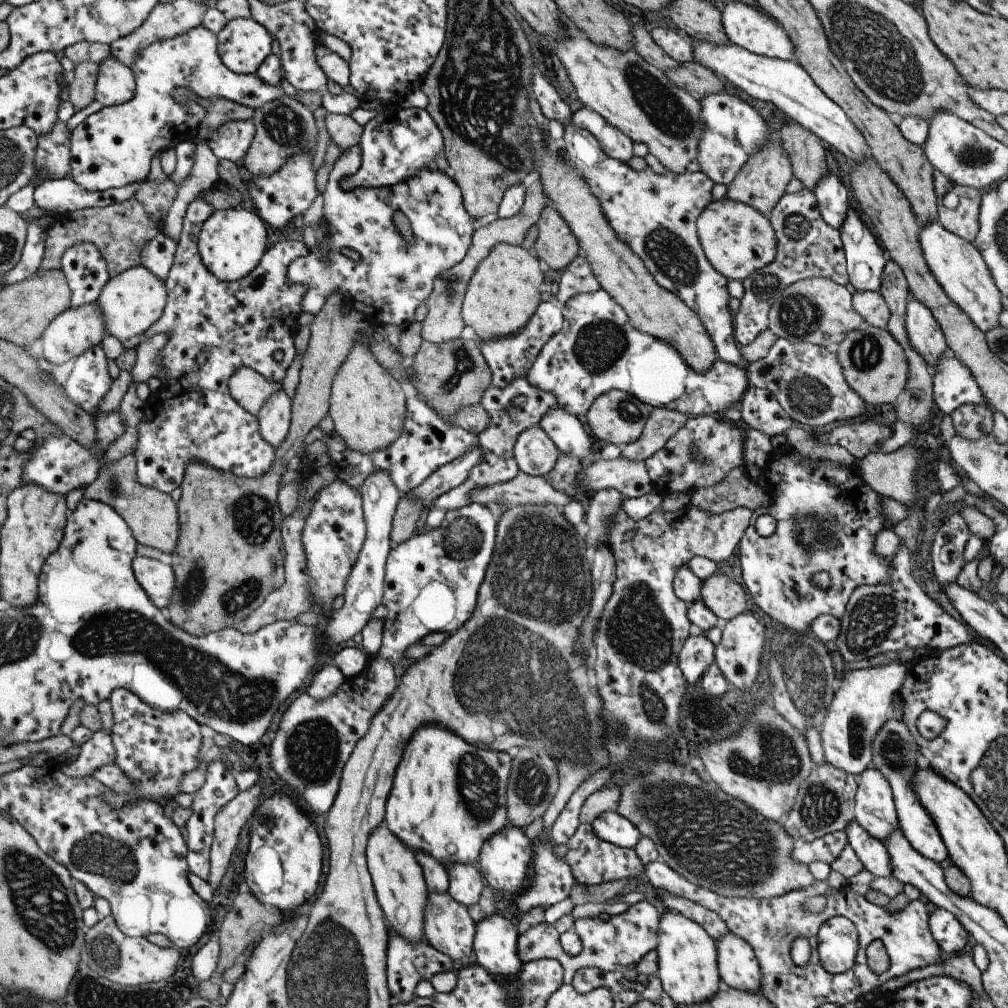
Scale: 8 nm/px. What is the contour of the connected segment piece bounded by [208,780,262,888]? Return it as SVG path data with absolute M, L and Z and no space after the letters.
M256 781L250 788L239 793L228 801L215 816L215 831L211 844L211 869L208 882L217 888L222 876L230 864L230 856L236 849L242 826L253 816L260 802L262 784Z

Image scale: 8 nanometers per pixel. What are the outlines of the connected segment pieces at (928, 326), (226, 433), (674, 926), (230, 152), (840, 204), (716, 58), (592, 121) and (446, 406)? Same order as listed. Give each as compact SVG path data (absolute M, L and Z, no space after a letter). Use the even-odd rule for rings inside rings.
M914 298L913 302L907 304L904 322L911 347L930 369L934 369L939 364L941 355L950 352L938 321L926 306Z
M205 192L188 205L174 262L165 280L167 305L162 316L141 336L142 343L158 332L169 336L157 358L157 364L161 367L157 378L161 380L161 386L157 391L149 392L149 397L143 401L143 417L138 423L138 440L133 452L137 462L138 482L165 493L181 486L186 467L193 461L237 477L248 478L263 475L272 466L275 448L262 438L257 415L242 408L232 398L229 380L234 371L242 367L255 369L269 381L284 380L286 370L296 354L294 338L300 327L298 317L303 312L302 301L309 287L305 284L288 284L287 279L289 264L298 257L310 254L310 248L304 241L276 243L266 249L258 266L248 276L237 281L219 281L205 267L198 248L198 235L206 219L214 212L203 199ZM204 348L210 354L206 363L200 366L195 360L197 353Z
M668 910L662 913L656 950L659 966L657 977L676 1006L701 1003L723 987L715 940L696 921Z
M252 119L230 121L212 132L207 143L219 159L226 158L237 163L241 162L241 158L250 148L254 135Z
M828 168L825 177L822 177L813 193L818 199L818 206L822 218L835 229L840 228L847 215L848 190L841 179Z
M695 41L693 60L713 70L720 78L726 78L736 88L744 90L750 96L772 102L785 116L795 120L804 128L818 135L820 140L828 142L832 148L842 152L849 162L862 163L871 158L871 149L864 135L854 126L842 108L838 106L812 80L796 59L784 60L759 55L734 43L717 45L706 41Z
M586 105L573 114L571 121L576 126L589 130L608 156L626 164L634 156L633 140Z
M460 336L445 343L423 341L411 359L415 370L412 384L417 389L418 396L451 423L458 407L479 403L482 393L492 384L490 367L480 350L475 338Z

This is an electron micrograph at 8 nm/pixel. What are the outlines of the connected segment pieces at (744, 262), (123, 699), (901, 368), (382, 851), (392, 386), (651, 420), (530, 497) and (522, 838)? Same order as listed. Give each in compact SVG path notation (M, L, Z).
M728 197L718 200L713 199L700 213L696 226L697 235L706 258L714 267L714 270L725 276L728 280L743 281L747 276L768 266L775 259L777 238L774 227L771 225L771 220L768 214L763 214L763 212L752 208L750 205L736 202Z
M126 689L113 690L109 696L109 701L115 720L110 736L117 752L116 764L133 780L133 790L130 793L115 793L112 790L107 790L105 799L113 809L117 809L138 799L158 802L158 798L164 794L171 796L169 800L175 798L182 777L197 767L198 752L200 752L203 739L200 725L184 711L161 711L142 702L138 696Z
M866 324L850 331L839 344L838 358L846 382L870 404L895 404L903 394L909 379L909 364L902 345L888 332Z
M385 821L368 837L367 867L373 880L377 901L390 930L401 934L410 942L424 939L424 909L429 895L425 876L416 860L415 852L387 827Z
M365 343L351 348L333 377L329 415L335 431L344 439L344 446L371 453L392 444L400 436L406 416L406 397L401 383L376 360Z
M653 407L640 438L628 443L621 456L628 460L645 461L663 449L666 442L686 424L688 419L690 416L677 410Z
M518 471L509 481L493 484L489 487L472 489L469 500L486 506L492 504L545 505L555 504L560 510L574 497L555 491L543 476L532 476Z
M506 825L501 831L492 835L483 842L479 859L477 860L477 868L480 870L484 882L490 885L494 890L500 892L508 892L516 896L518 888L522 888L526 876L530 874L530 862L532 862L532 842L526 836L520 827L514 825Z

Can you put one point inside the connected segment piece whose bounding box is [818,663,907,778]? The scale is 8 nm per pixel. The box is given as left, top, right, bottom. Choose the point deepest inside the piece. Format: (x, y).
(861, 705)

